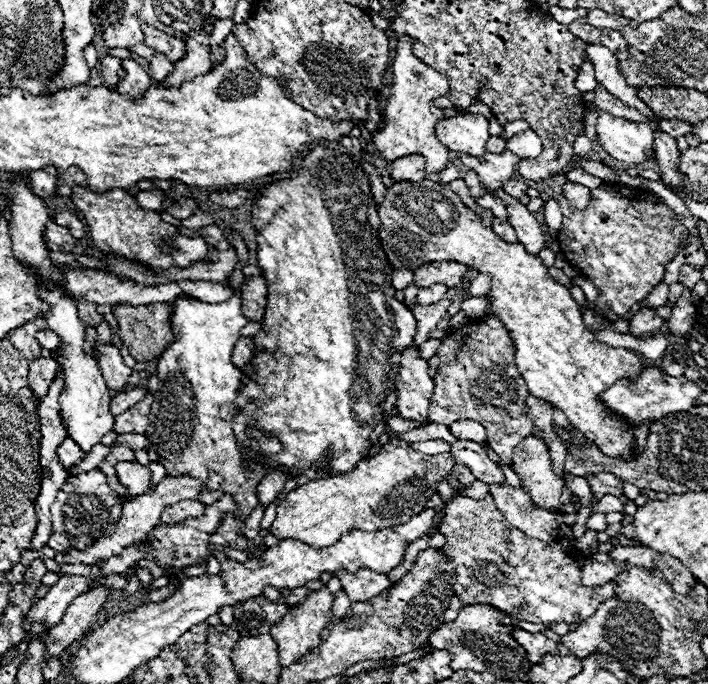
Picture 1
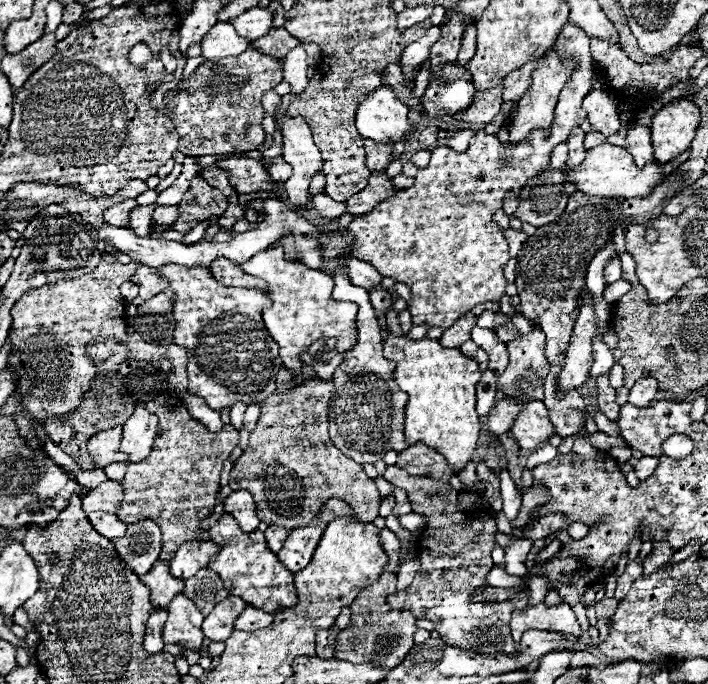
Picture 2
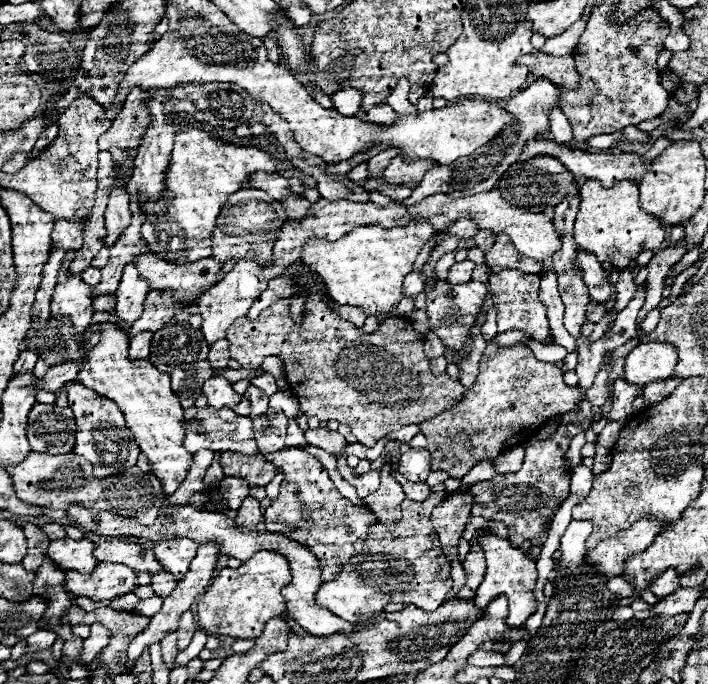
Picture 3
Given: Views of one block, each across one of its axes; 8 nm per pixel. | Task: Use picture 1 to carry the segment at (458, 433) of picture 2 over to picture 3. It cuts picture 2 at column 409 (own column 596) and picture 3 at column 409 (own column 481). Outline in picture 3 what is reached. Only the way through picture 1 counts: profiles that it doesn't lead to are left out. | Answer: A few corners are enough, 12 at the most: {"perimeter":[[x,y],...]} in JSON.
{"perimeter":[[430,222],[310,238],[300,260],[336,304],[386,314]]}

